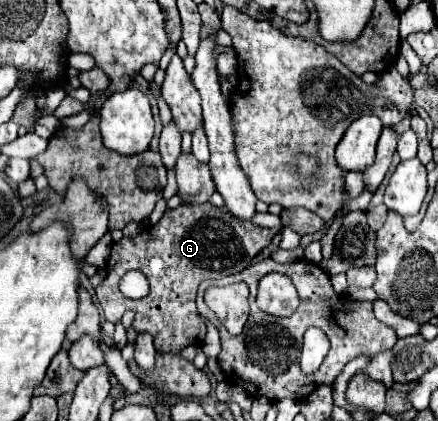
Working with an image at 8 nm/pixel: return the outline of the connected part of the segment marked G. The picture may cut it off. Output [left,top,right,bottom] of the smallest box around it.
[96,203,276,353]

